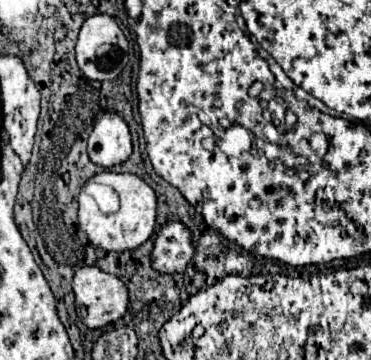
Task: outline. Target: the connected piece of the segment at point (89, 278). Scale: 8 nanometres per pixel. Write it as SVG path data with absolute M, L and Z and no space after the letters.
M83 266L83 268L79 268L75 272L75 276L73 276L73 292L75 292L77 316L81 318L81 322L87 328L101 328L101 326L107 326L111 322L117 322L127 310L129 298L127 298L125 284L117 276L111 276L111 274L103 272L97 266Z

